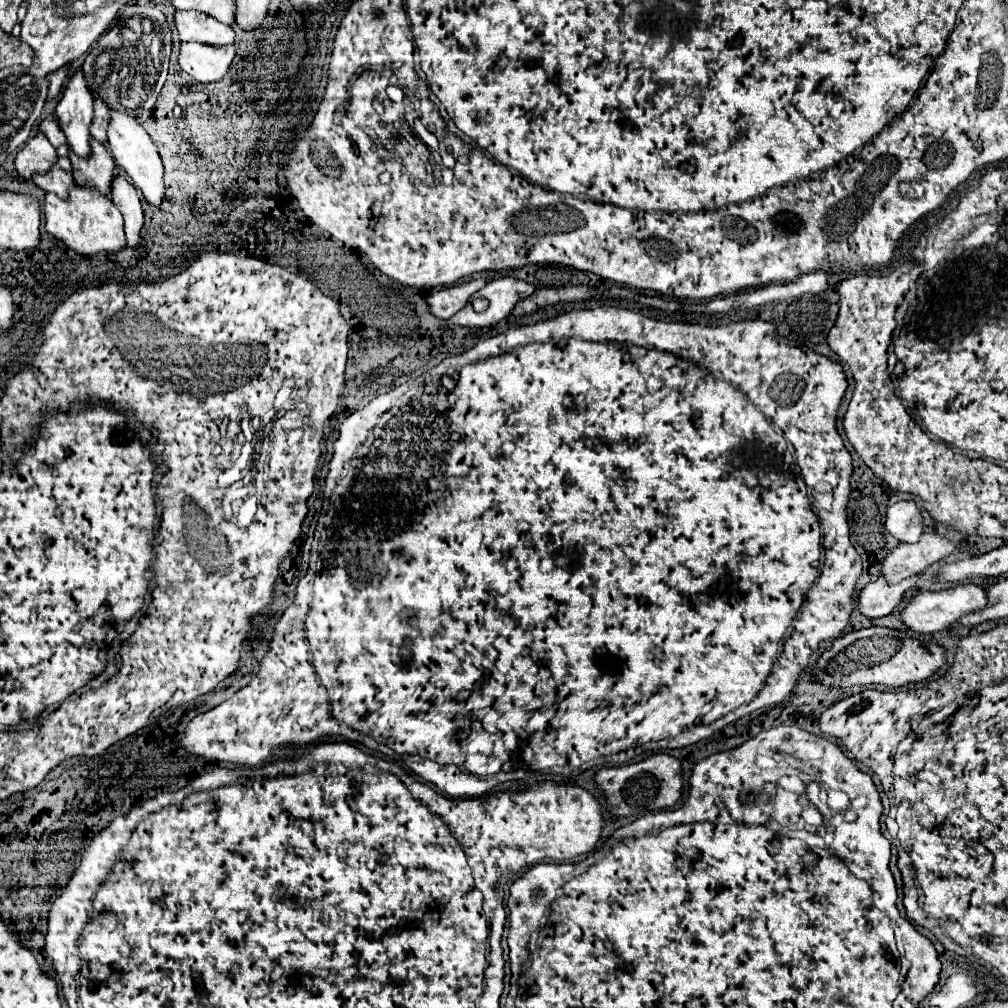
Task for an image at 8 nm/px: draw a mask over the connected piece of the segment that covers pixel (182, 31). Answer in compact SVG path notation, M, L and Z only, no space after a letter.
M178 10L174 14L174 22L182 42L202 42L216 48L234 44L234 28L224 26L222 22L208 14L200 14L194 10L188 12Z

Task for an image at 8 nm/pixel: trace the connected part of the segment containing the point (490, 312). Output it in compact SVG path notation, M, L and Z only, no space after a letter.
M518 278L492 280L492 282L488 282L488 286L484 286L482 290L478 290L474 294L476 298L488 298L490 308L482 314L476 314L472 308L472 302L468 302L468 306L464 310L460 310L460 314L456 314L456 318L450 318L450 322L456 326L468 326L468 328L492 326L492 324L512 316L516 304L524 298L530 298L534 292L536 292L536 286L526 280L518 280Z

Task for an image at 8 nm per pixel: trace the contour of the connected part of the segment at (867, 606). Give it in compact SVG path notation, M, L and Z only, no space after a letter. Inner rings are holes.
M878 578L876 582L870 582L860 592L860 612L868 618L880 618L894 612L894 608L904 600L904 596L916 588L918 578L908 578L898 584L888 584L886 580Z

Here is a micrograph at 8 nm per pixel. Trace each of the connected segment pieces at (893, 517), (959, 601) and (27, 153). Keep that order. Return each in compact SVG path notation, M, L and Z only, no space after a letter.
M914 500L896 502L886 512L886 528L900 542L918 542L924 534L924 518Z
M958 584L954 588L946 590L936 590L936 592L918 592L912 602L902 610L902 620L910 630L922 632L922 634L932 634L944 628L950 628L960 622L962 616L984 610L988 606L988 594L982 586L978 584Z
M36 134L18 150L14 166L16 166L18 178L34 184L32 176L50 172L56 162L58 162L56 148L48 142L48 138L40 138L40 134Z

